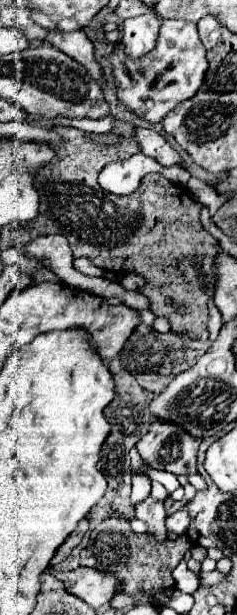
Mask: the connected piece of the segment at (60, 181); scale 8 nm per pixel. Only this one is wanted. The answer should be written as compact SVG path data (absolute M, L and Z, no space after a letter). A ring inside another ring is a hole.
M117 120L113 124L111 134L119 136L119 142L111 146L91 142L81 130L55 128L55 132L61 136L59 144L49 142L49 146L55 152L55 160L39 168L33 180L39 192L39 214L37 218L33 218L33 238L43 236L43 234L61 234L67 238L75 258L85 256L97 268L103 268L103 270L117 270L115 260L143 256L143 266L137 266L137 272L143 274L145 278L145 286L141 292L151 302L149 310L155 316L167 318L173 332L189 332L197 336L199 340L207 340L209 338L207 302L215 294L215 264L217 264L217 254L219 254L219 242L199 222L201 204L185 188L169 182L161 174L149 174L147 178L143 178L143 188L135 190L129 196L115 196L115 194L105 192L99 186L97 176L109 162L125 160L141 152L135 140L135 126L131 122ZM177 306L185 306L185 310L177 312Z

